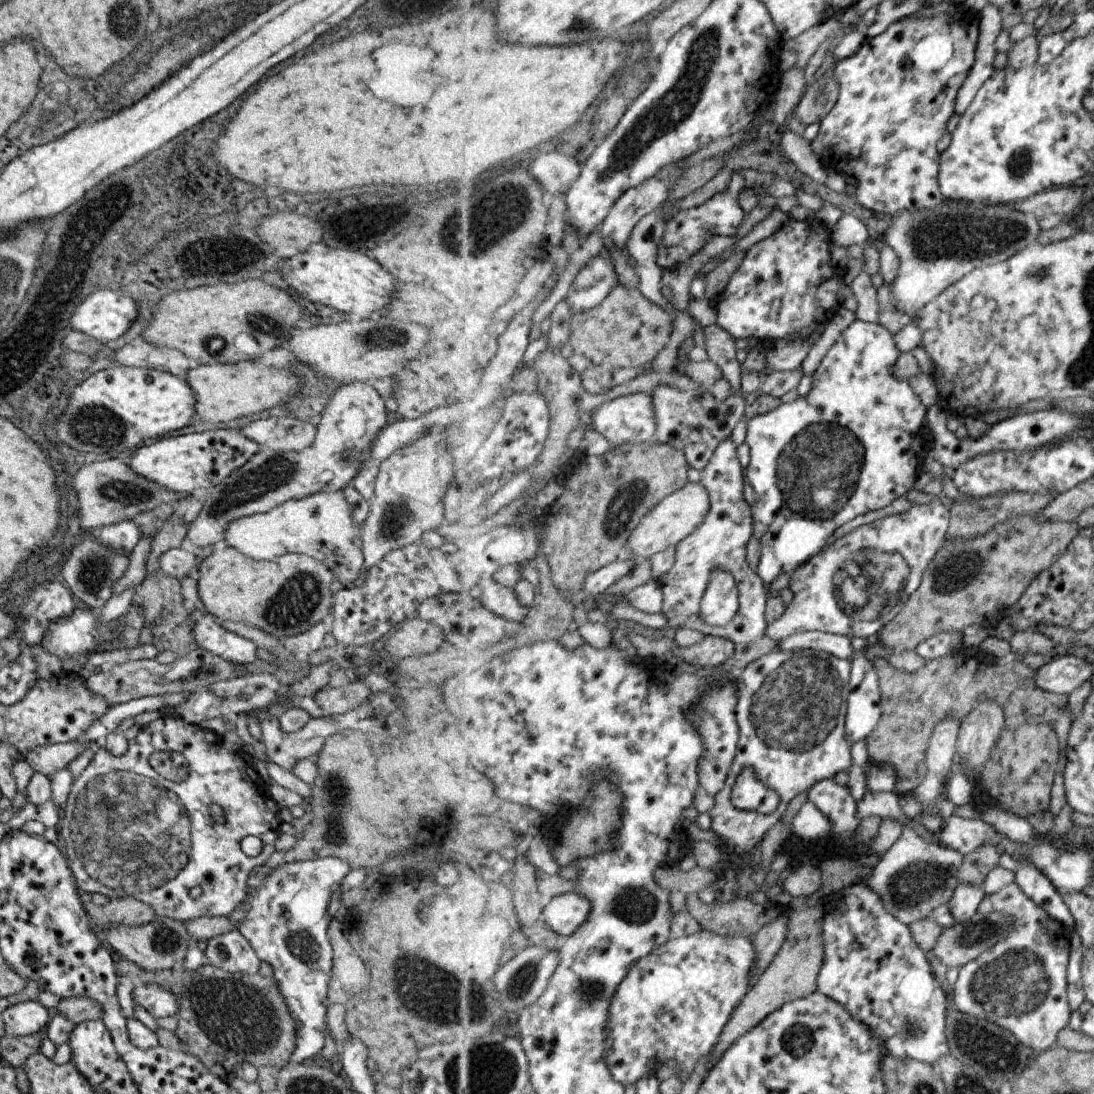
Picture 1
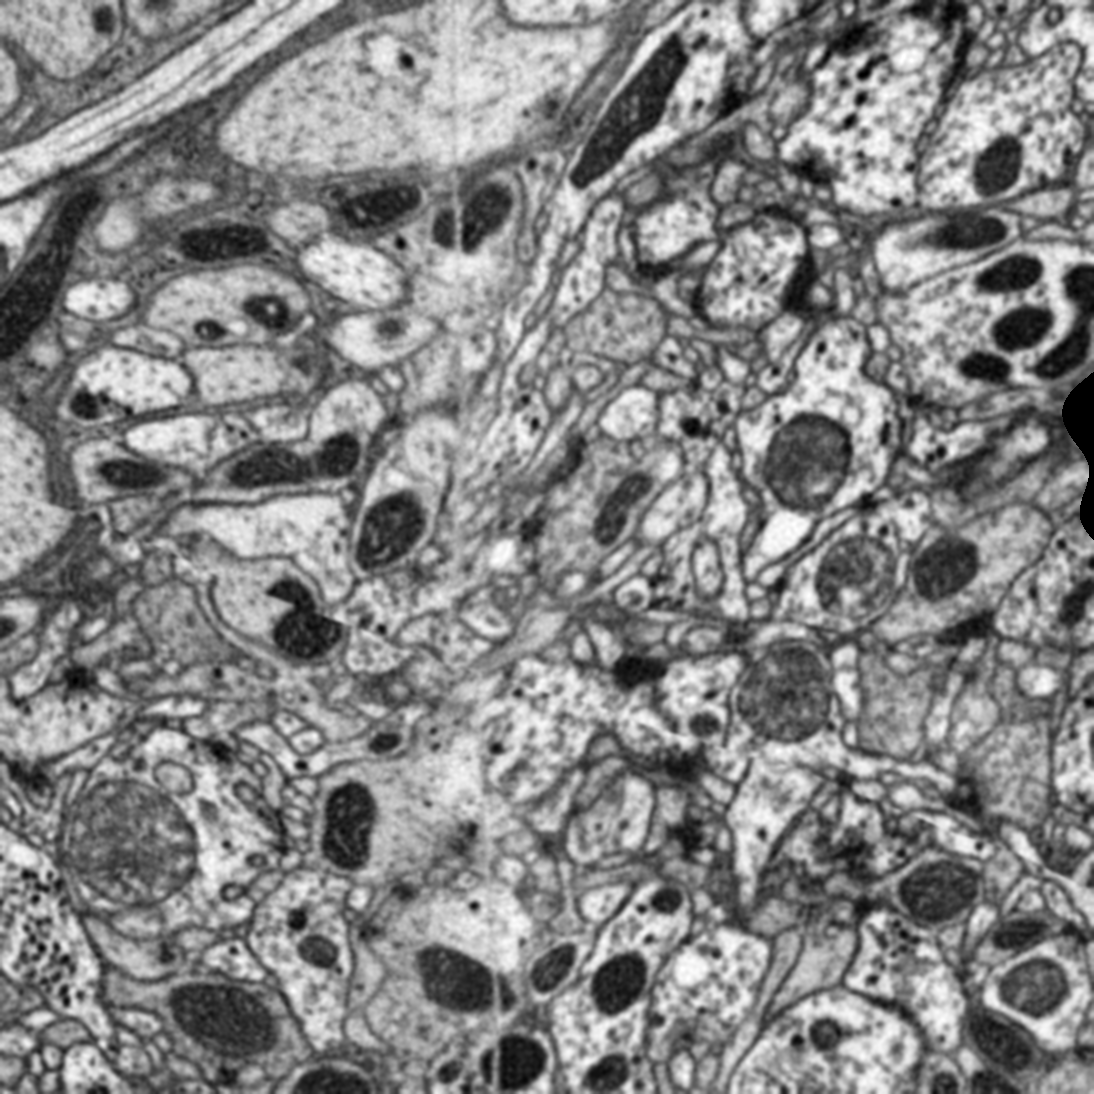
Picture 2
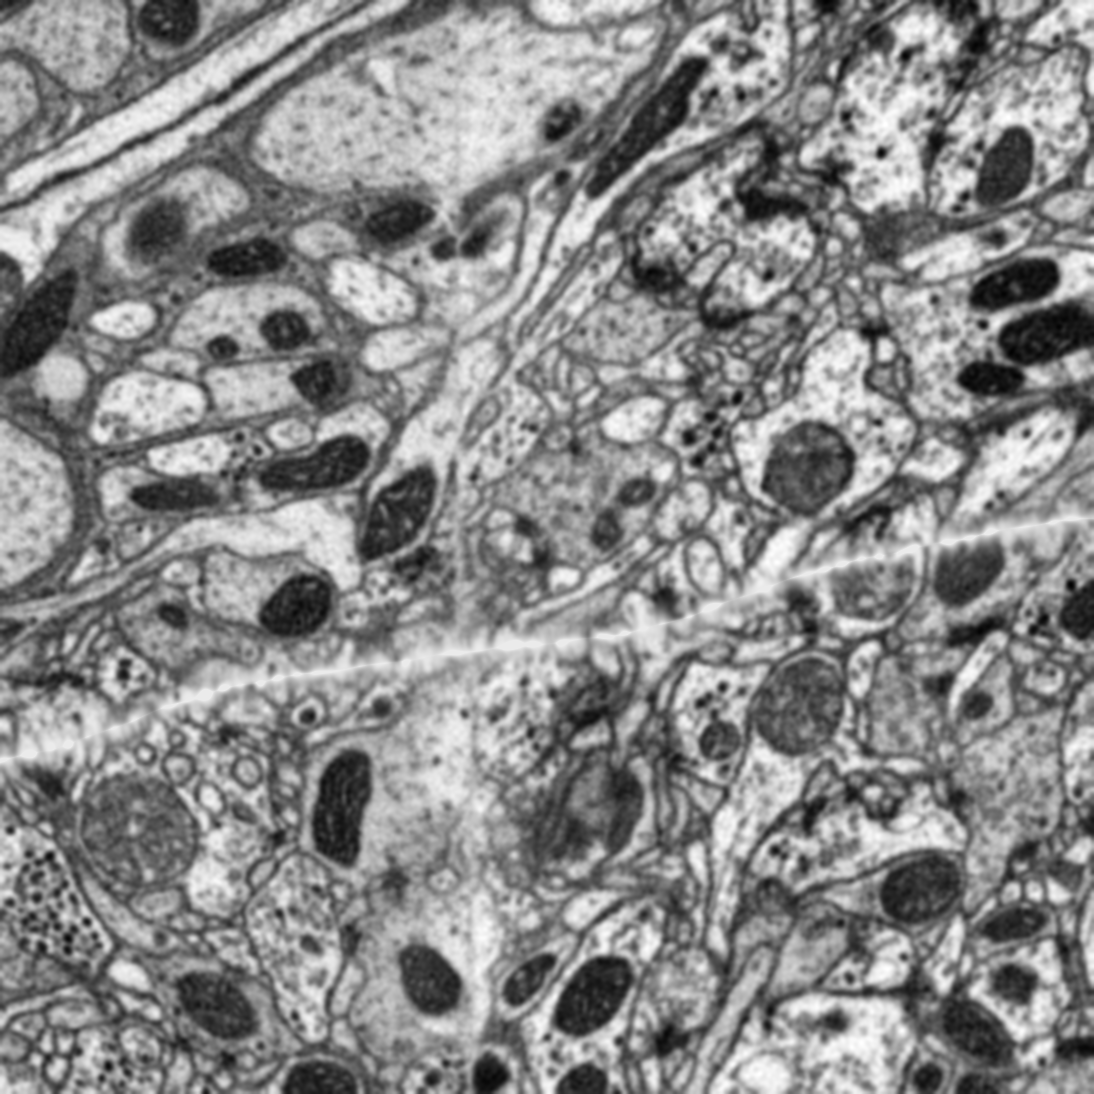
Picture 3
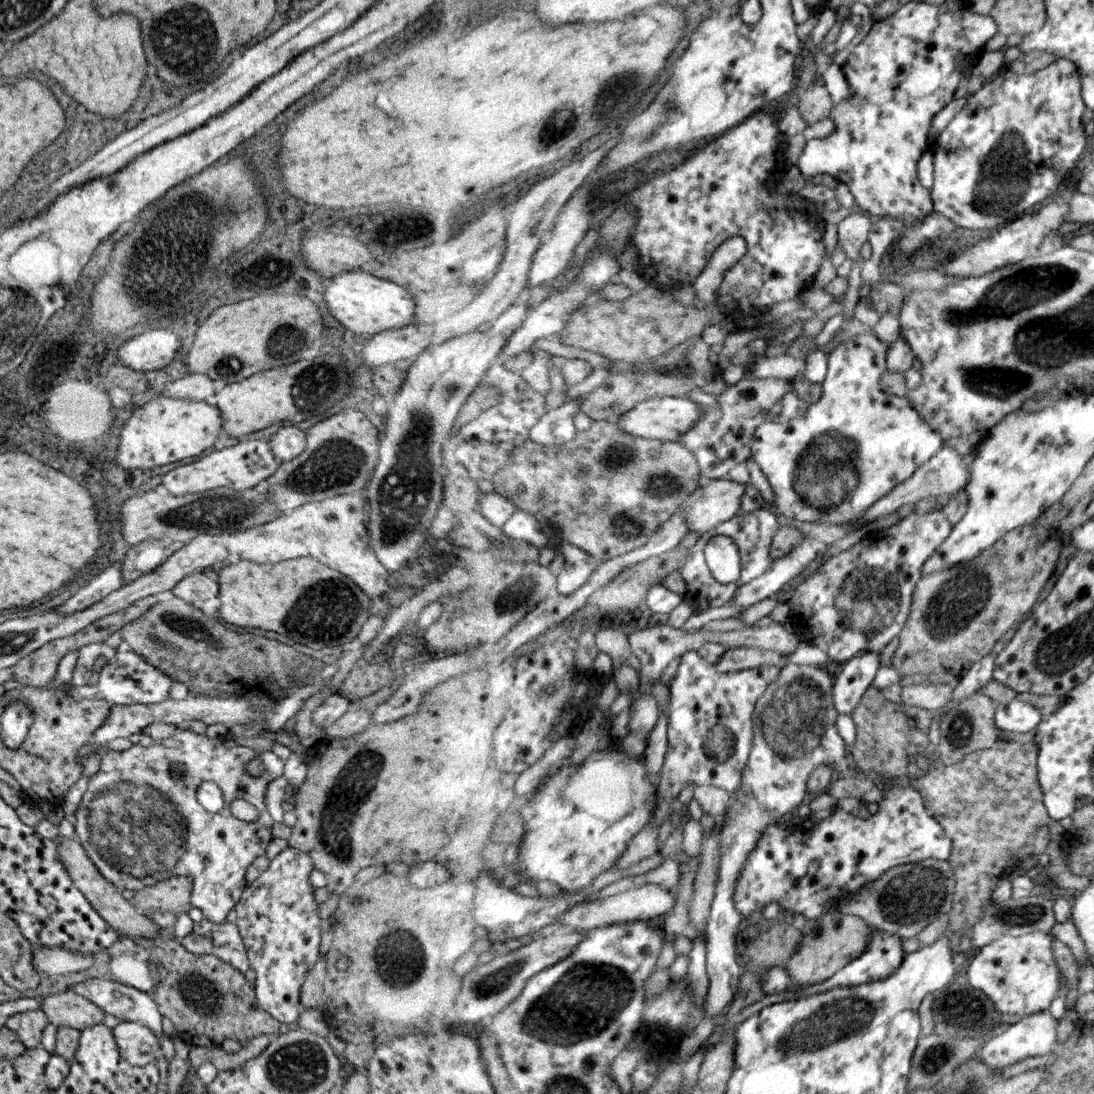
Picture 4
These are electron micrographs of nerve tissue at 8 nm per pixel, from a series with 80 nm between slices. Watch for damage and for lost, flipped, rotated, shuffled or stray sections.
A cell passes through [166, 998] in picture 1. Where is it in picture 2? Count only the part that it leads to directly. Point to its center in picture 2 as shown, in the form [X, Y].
[146, 1024]

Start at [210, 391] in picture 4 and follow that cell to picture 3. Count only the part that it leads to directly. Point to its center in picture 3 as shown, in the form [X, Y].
[165, 360]

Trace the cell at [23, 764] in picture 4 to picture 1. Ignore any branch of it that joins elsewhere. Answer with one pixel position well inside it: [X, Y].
[57, 711]

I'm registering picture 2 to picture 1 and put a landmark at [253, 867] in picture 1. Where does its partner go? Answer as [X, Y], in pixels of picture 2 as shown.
[261, 879]

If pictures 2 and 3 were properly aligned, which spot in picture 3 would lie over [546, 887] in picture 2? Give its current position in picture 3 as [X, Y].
[527, 890]

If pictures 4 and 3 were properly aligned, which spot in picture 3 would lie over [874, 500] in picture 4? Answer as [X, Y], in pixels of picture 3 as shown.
[856, 490]

